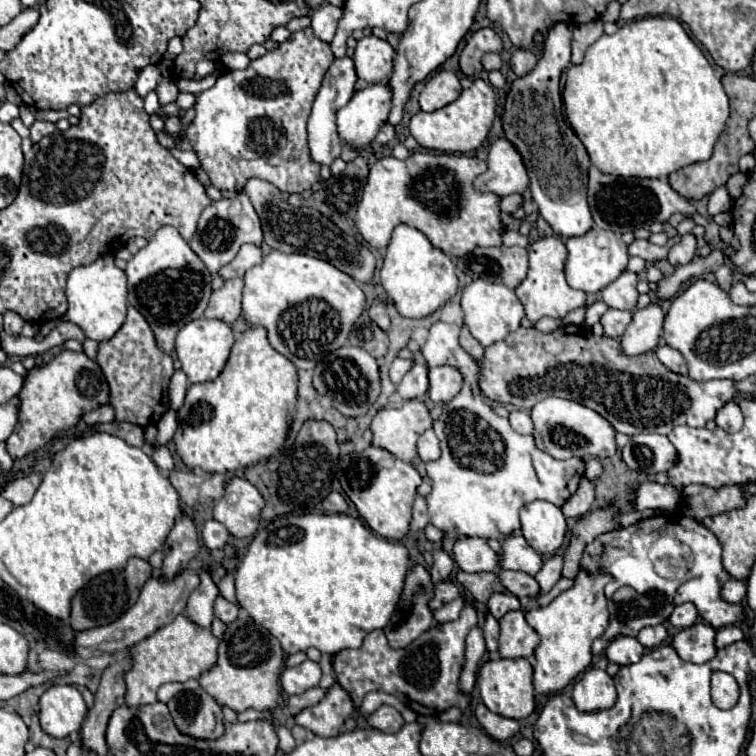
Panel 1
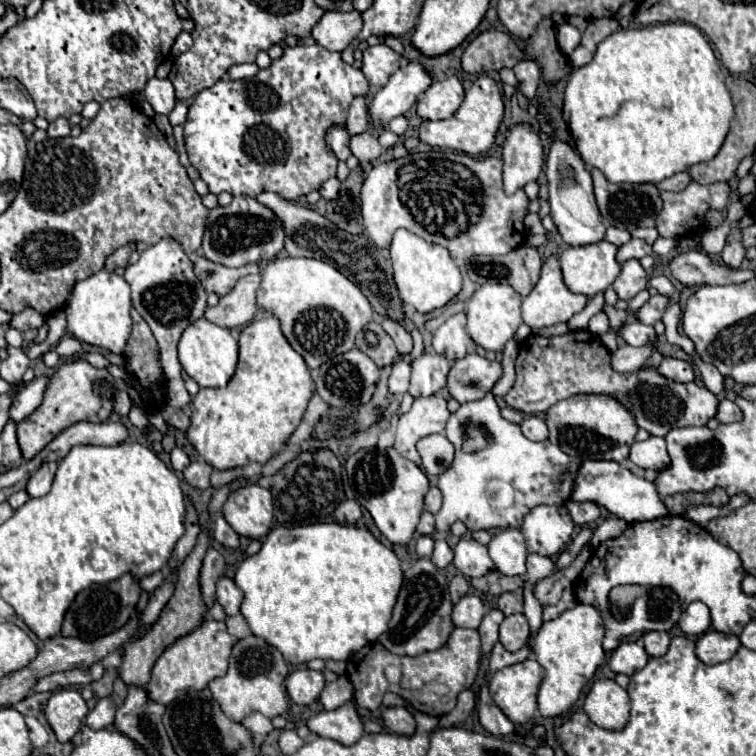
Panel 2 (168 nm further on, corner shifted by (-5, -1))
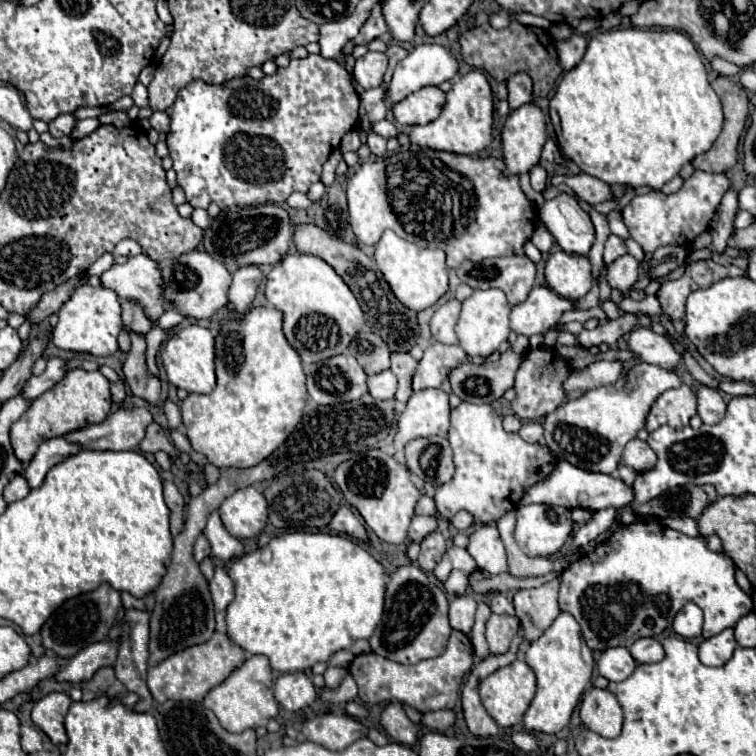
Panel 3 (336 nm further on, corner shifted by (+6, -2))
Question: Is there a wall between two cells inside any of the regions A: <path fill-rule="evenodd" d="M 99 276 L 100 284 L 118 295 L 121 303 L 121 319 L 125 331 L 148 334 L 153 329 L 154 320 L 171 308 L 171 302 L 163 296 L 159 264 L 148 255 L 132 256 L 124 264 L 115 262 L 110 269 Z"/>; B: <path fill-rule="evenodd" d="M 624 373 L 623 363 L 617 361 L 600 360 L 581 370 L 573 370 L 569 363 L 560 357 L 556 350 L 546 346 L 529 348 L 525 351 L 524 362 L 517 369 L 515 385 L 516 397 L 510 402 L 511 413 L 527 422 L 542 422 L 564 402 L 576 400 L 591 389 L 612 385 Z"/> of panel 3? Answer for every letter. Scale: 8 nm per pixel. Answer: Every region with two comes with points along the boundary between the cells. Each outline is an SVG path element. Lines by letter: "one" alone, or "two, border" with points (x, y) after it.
A: two, border (120, 300), (122, 298), (134, 299), (152, 322)
B: two, border (572, 369), (562, 384), (565, 401)

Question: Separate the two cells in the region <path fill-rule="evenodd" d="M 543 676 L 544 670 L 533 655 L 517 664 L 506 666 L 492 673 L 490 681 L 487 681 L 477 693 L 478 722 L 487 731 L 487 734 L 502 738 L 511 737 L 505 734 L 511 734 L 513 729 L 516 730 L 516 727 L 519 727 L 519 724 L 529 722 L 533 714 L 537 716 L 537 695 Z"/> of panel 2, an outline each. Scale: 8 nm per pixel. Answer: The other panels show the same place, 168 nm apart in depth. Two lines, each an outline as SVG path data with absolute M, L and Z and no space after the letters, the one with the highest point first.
M533 655L492 673L486 682L492 700L515 727L537 716L537 695L544 670Z
M487 685L480 688L477 693L477 714L479 723L490 734L495 737L511 737L505 734L511 734L516 730L514 722L511 722L504 712L492 700Z

